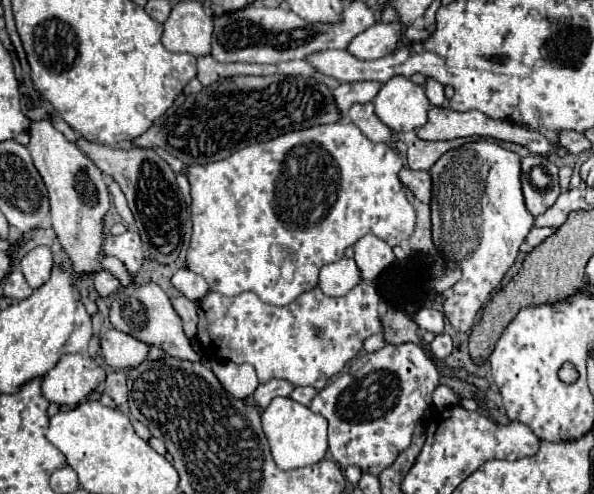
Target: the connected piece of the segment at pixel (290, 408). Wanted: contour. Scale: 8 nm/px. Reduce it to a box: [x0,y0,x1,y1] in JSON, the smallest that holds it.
[261,397,327,471]

